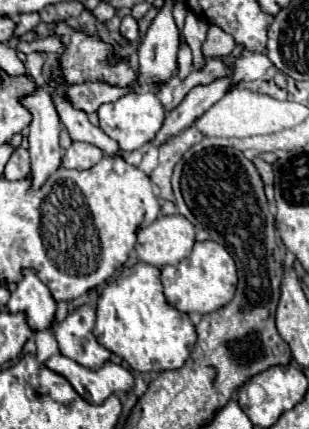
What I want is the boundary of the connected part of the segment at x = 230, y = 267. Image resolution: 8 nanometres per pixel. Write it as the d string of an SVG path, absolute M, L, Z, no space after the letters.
M204 241L196 243L194 251L190 257L180 261L178 265L166 265L160 269L160 281L164 285L164 295L166 301L184 313L214 313L216 309L224 307L236 291L236 265L230 253L214 243L214 241Z

